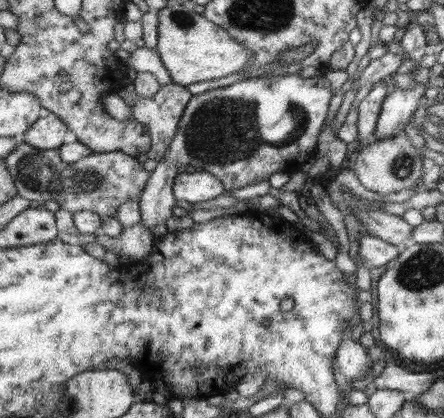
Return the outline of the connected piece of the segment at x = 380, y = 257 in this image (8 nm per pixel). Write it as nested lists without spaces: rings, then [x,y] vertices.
[[[360,232],[358,255],[366,268],[388,265],[400,255],[398,246],[382,241],[368,232]]]

